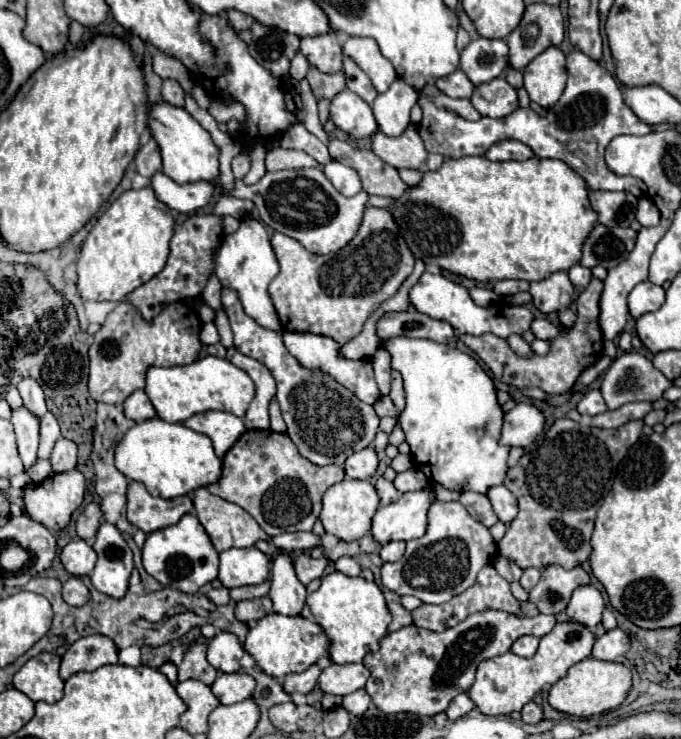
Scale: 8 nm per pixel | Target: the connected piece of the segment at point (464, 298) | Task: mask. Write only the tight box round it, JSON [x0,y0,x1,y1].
[408,272,534,336]

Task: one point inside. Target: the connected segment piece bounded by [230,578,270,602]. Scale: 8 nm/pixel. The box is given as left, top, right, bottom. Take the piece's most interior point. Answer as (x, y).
(247, 592)

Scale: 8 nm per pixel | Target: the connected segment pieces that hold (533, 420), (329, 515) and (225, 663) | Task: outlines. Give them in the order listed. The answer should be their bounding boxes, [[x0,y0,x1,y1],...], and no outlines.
[[502,404,544,446],[320,478,380,542],[208,632,244,674]]

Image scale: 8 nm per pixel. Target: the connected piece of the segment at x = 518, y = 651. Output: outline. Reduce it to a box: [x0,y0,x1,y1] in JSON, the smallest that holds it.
[510,636,540,658]

